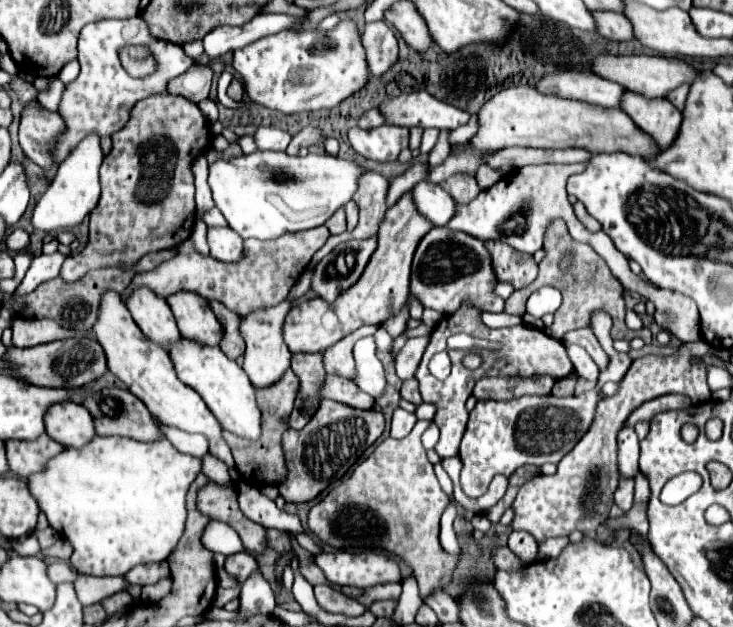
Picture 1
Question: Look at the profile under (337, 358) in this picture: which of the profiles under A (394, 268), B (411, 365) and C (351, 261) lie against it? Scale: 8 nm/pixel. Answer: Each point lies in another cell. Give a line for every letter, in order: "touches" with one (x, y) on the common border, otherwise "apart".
A: touches (348, 335)
B: apart
C: apart

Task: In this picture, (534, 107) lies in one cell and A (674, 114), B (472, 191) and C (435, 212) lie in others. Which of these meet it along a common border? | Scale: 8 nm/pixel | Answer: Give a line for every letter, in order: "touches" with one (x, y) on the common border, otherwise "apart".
A: touches (641, 128)
B: touches (456, 173)
C: touches (433, 182)

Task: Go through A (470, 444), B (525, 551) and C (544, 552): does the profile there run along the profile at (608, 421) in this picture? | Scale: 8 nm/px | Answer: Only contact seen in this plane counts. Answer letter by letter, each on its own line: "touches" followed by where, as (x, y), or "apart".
A: touches (582, 435)
B: touches (528, 532)
C: touches (553, 536)

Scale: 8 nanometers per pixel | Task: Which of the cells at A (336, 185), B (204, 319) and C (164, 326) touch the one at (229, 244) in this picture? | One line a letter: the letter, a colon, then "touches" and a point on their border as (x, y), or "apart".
A: touches (235, 231)
B: apart
C: apart

